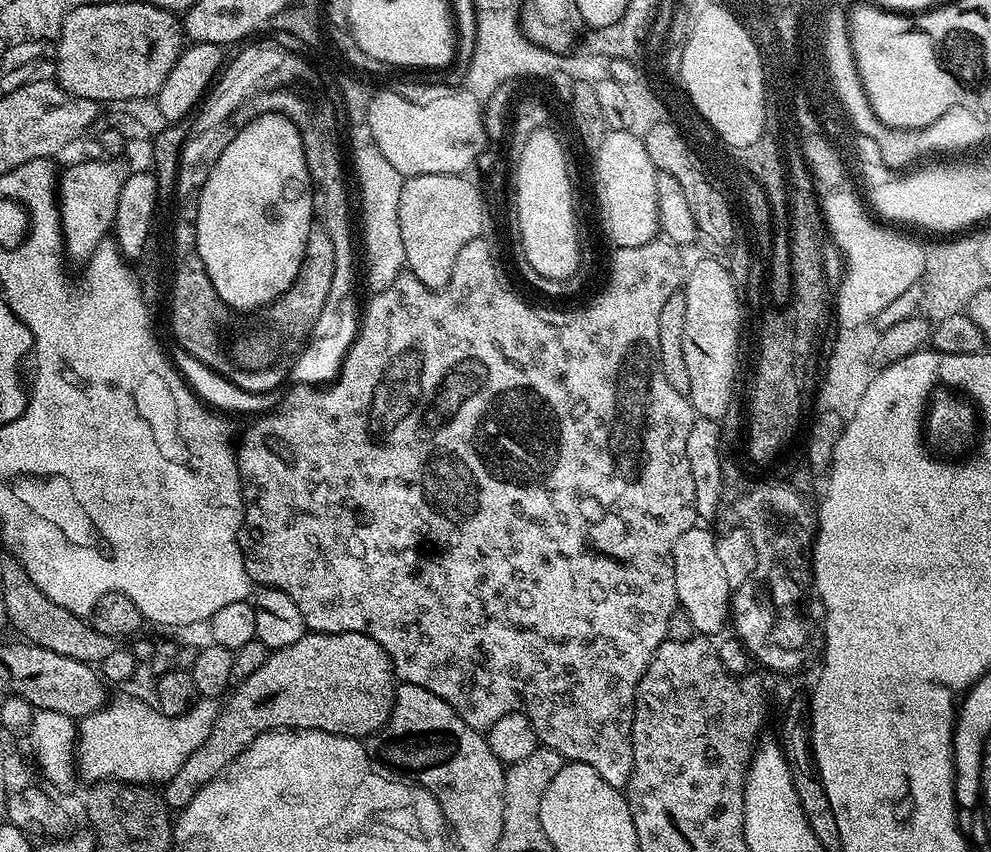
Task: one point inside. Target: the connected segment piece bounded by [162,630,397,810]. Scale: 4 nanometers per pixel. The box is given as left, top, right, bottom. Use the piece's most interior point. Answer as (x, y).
(339, 682)

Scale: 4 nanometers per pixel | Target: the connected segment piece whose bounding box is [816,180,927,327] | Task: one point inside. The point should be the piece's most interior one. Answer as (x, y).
(876, 271)

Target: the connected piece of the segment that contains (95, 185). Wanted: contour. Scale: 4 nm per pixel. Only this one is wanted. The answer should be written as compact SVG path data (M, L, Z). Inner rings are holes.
M116 158L103 160L81 159L58 176L58 203L60 228L64 232L64 246L69 257L79 262L87 261L98 245L113 231L118 210L118 194L126 175L121 161Z

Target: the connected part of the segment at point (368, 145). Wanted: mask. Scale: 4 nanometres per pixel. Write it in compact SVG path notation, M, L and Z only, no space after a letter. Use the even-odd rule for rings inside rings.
M365 142L356 152L356 180L360 183L360 208L364 211L364 244L362 240L362 252L368 255L368 289L369 293L381 292L386 290L386 286L390 286L390 282L394 282L394 278L398 278L405 271L404 251L402 250L402 230L398 226L398 194L402 194L402 186L405 177L400 175L398 170L394 170L394 166L390 166L390 162L386 162L386 158L382 155L382 150L378 150L378 146L371 142Z

